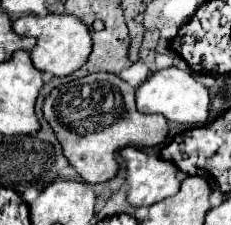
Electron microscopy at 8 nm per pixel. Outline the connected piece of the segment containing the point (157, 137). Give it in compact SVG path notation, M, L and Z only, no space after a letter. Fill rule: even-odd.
M92 73L78 81L60 85L46 97L42 111L44 111L46 121L52 125L58 141L64 147L64 155L76 167L76 171L82 175L82 179L86 183L106 183L106 181L114 179L120 169L118 153L122 147L126 147L126 145L154 147L154 145L162 145L168 137L166 117L138 113L138 109L134 109L134 87L130 87L126 81L122 81L114 73Z

